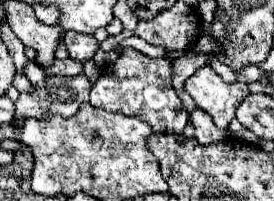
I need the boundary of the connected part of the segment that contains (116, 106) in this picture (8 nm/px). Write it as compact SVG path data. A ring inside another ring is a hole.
M123 48L119 58L107 64L91 88L91 106L107 112L135 116L151 126L153 132L183 132L189 114L171 88L171 62L167 58L149 58L135 48Z

